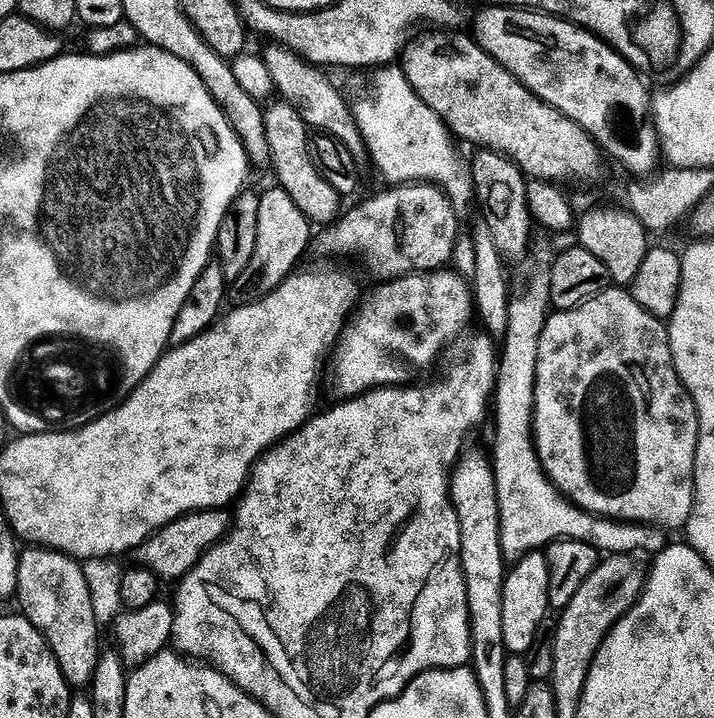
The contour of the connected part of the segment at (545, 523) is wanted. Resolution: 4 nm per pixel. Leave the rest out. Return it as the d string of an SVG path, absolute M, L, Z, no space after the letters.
M546 272L534 277L526 290L509 299L507 333L497 363L496 390L492 411L496 416L492 449L496 497L499 500L500 541L507 563L547 547L555 540L588 543L607 555L650 553L660 555L670 543L667 531L649 524L611 520L578 508L552 483L545 472L535 444L536 372L541 331L550 314L550 278Z

